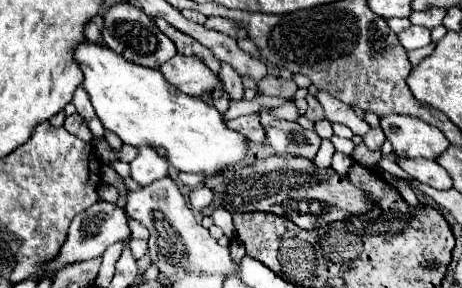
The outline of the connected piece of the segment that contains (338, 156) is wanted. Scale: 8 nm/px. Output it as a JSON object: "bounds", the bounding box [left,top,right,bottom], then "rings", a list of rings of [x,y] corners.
{"bounds":[332,153,353,175],"rings":[[[334,153],[334,157],[332,157],[332,169],[334,171],[338,171],[338,173],[342,173],[342,175],[346,175],[348,173],[348,169],[351,167],[353,160],[351,157],[344,155],[344,153]]]}

